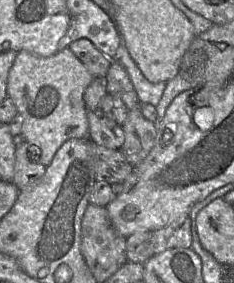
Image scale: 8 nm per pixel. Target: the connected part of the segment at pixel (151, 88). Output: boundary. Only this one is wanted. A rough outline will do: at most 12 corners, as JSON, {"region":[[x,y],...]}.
{"region":[[124,43],[116,59],[125,67],[139,101],[157,107],[167,82],[151,83]]}

